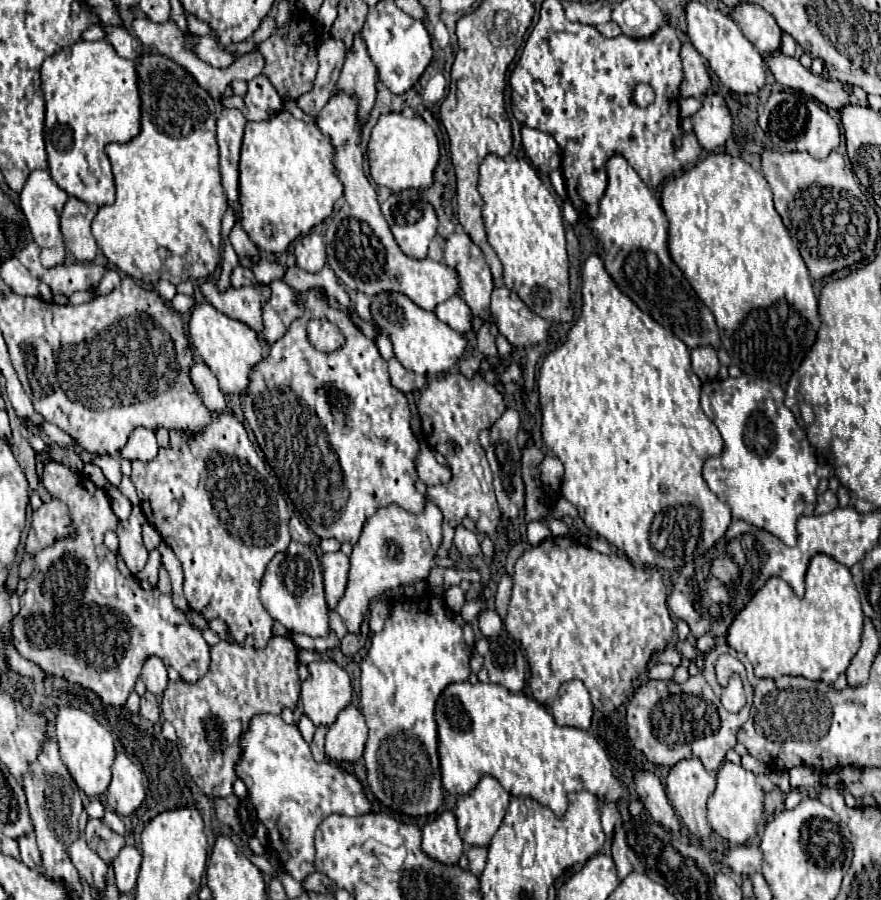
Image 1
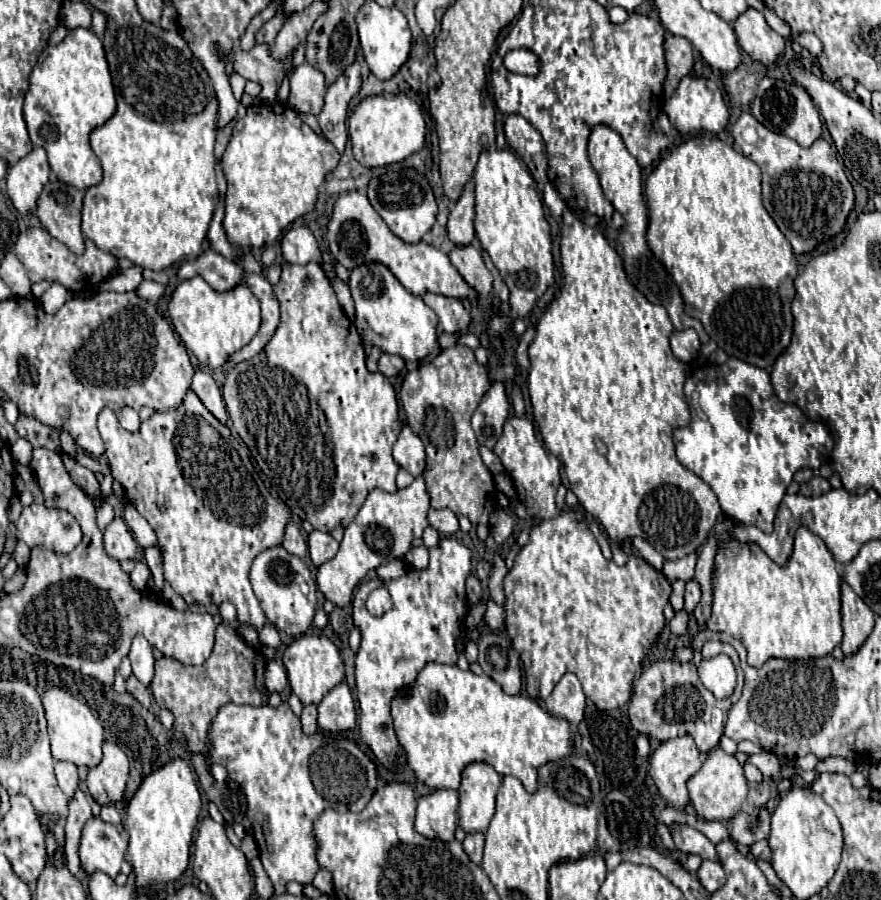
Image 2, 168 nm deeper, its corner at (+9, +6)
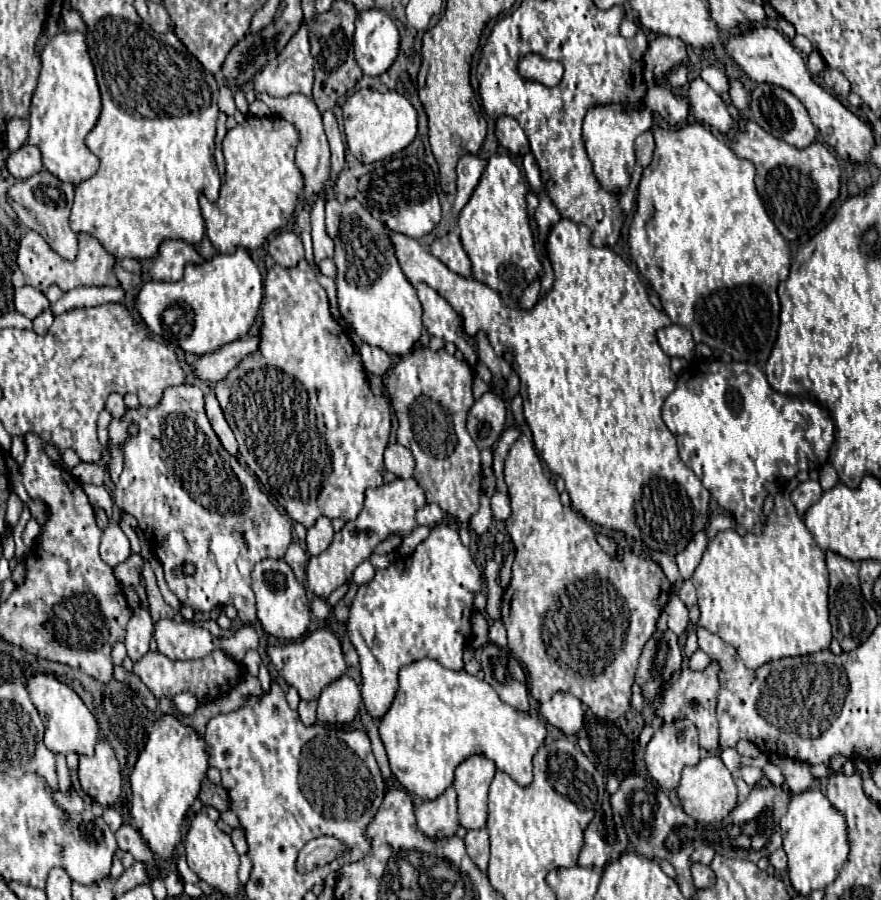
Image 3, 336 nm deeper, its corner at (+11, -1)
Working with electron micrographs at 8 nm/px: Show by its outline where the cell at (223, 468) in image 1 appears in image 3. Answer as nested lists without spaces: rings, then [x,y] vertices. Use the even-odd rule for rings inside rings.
[[[190,384],[167,387],[155,407],[139,405],[137,409],[127,409],[121,419],[113,419],[109,425],[109,439],[115,445],[121,445],[125,455],[123,473],[115,487],[115,503],[119,509],[137,519],[155,557],[165,569],[169,589],[183,605],[193,607],[195,611],[211,611],[213,607],[235,605],[239,619],[243,623],[253,623],[257,619],[255,595],[251,589],[253,565],[267,557],[283,559],[293,541],[293,525],[291,519],[283,515],[265,493],[261,493],[255,477],[219,443],[205,415],[205,391]],[[129,421],[137,421],[137,437],[127,435]],[[183,561],[191,561],[197,567],[197,573],[191,577],[177,577],[175,567]]]

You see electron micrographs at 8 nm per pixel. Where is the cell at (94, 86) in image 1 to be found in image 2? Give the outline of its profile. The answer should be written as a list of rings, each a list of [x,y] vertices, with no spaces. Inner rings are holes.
[[[85,28],[69,30],[67,38],[61,44],[47,46],[41,52],[39,62],[29,74],[29,90],[25,94],[23,114],[25,114],[25,122],[27,122],[27,130],[29,130],[29,138],[33,146],[39,146],[47,152],[49,166],[61,182],[75,186],[79,190],[89,190],[103,180],[101,162],[89,146],[89,134],[95,128],[103,126],[109,118],[113,118],[115,112],[117,112],[117,98],[115,98],[109,64],[105,58],[105,48],[93,30],[85,30]]]

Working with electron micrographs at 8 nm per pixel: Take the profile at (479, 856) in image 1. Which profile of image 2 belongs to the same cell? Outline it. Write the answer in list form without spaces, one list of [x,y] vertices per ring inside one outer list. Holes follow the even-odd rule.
[[[467,834],[467,838],[463,840],[463,848],[465,854],[471,858],[471,862],[479,864],[483,858],[483,834]]]

